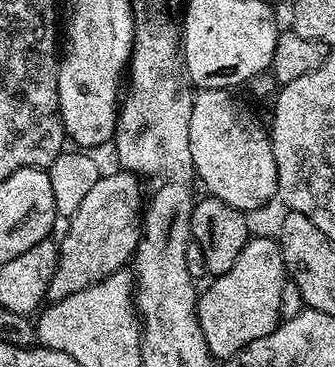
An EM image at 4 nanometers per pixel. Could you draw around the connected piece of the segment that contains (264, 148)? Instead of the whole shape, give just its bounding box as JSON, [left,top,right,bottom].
[188,90,278,212]

